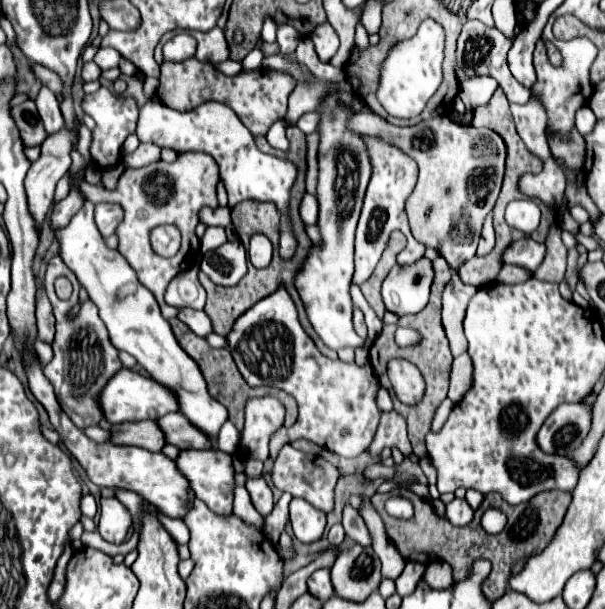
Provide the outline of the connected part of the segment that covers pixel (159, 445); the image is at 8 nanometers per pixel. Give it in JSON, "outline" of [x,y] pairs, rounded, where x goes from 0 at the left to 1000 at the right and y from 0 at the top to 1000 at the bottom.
{"outline":[[[203,693],[200,700],[187,700],[187,729],[200,732],[230,732],[246,742],[266,742],[273,726],[273,713],[260,693]]]}

